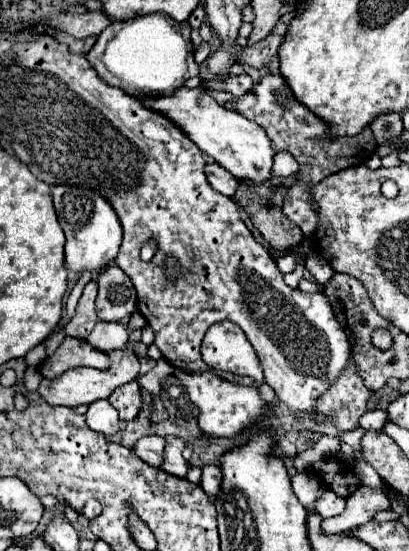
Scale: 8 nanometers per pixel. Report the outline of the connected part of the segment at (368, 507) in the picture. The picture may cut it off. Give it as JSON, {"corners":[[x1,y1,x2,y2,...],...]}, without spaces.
{"corners":[[360,485,348,497,348,505,346,505,342,515,322,521,322,531,324,531,324,535,336,535,340,531,356,529,356,527,368,523,374,517,376,511,382,511,382,509,388,509,388,507,390,507,390,499,386,495,384,485,378,491]]}

